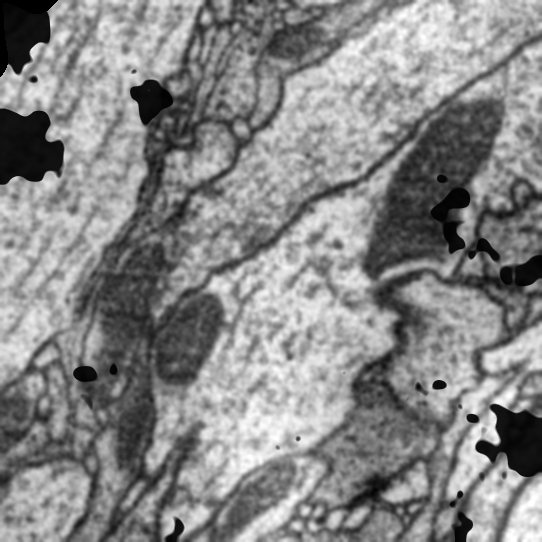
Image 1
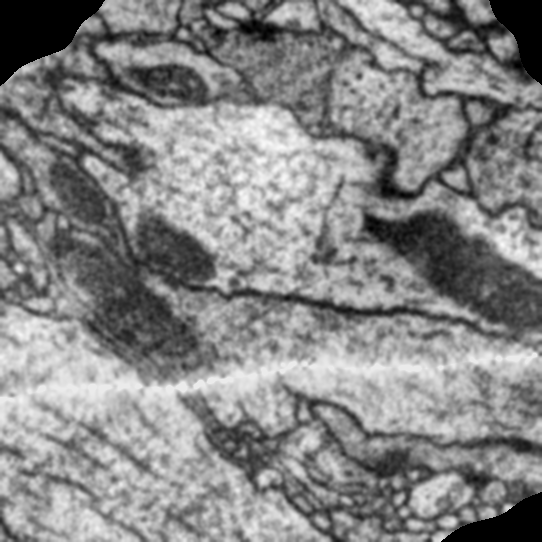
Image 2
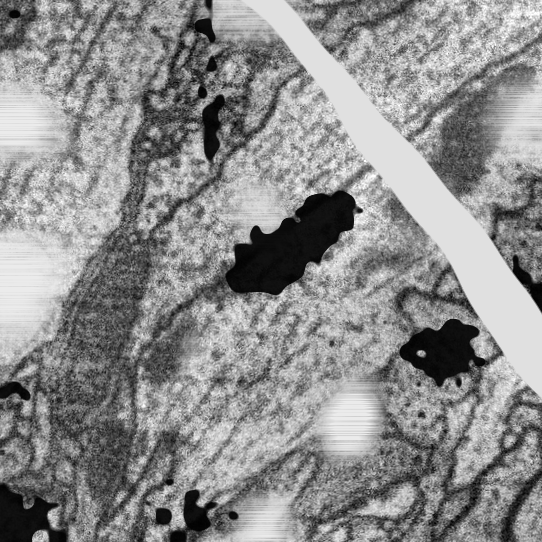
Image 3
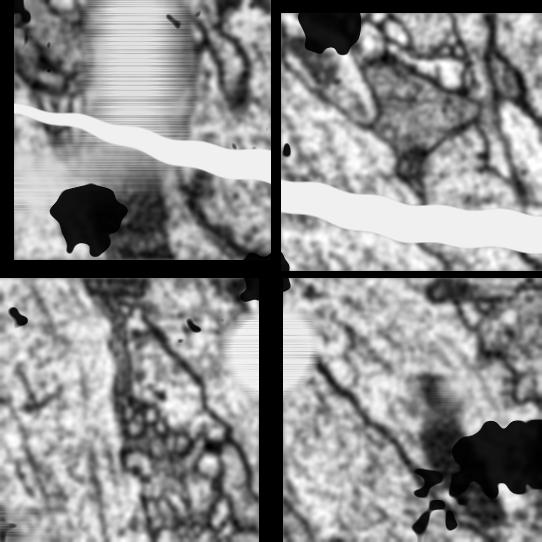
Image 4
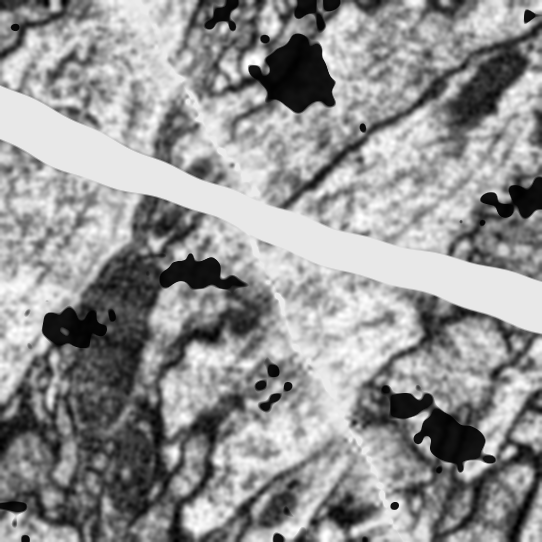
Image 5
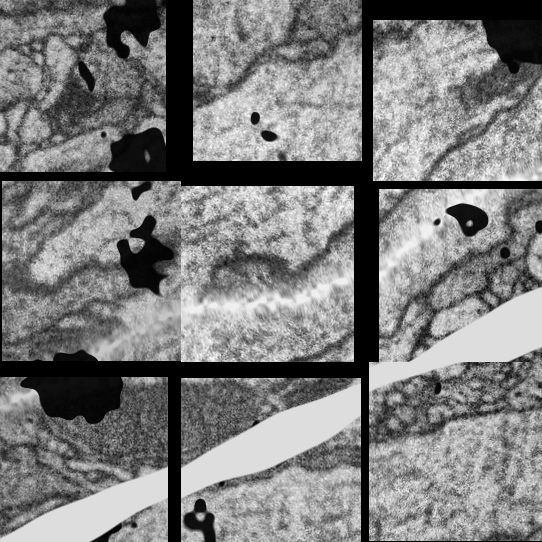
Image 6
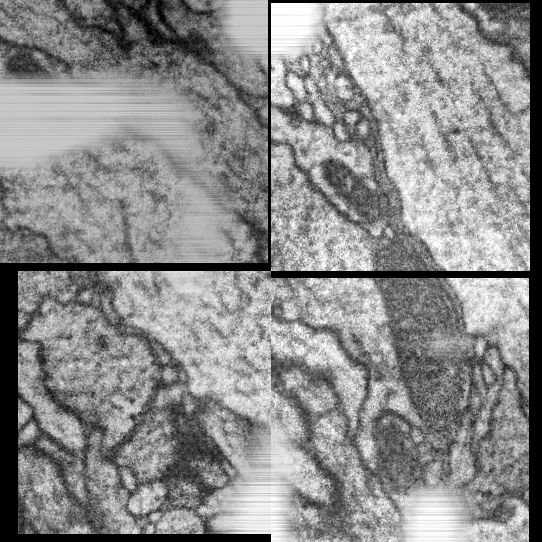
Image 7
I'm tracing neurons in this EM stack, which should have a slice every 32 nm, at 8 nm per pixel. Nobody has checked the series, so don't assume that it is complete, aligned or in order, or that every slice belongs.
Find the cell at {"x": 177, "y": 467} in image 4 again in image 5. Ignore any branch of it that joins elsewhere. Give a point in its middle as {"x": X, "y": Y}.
{"x": 246, "y": 37}

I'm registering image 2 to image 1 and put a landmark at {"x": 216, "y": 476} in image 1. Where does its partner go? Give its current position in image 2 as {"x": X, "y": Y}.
{"x": 133, "y": 118}

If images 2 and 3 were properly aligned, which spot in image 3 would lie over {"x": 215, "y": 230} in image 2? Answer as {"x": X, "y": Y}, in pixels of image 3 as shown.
{"x": 216, "y": 351}

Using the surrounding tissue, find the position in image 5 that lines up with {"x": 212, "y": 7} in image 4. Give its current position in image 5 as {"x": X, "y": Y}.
{"x": 163, "y": 525}

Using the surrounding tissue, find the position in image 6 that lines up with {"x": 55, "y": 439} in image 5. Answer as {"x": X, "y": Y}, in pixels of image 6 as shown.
{"x": 44, "y": 451}

